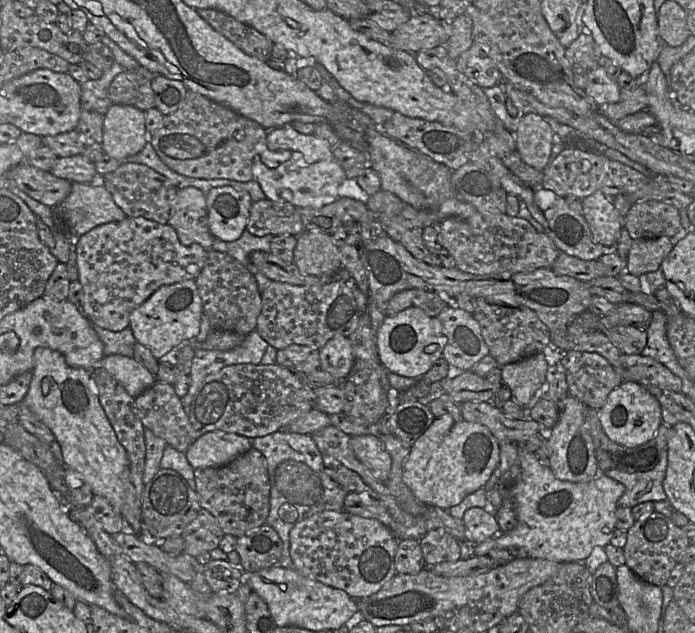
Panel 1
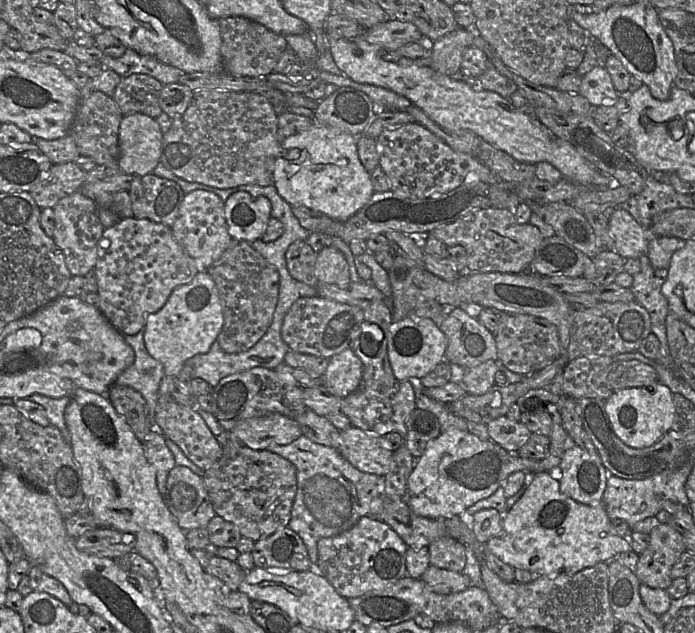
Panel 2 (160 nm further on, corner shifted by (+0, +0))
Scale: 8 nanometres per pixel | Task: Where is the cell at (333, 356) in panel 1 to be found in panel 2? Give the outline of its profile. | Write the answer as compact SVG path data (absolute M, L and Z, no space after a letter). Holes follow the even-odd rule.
M348 348L329 359L328 366L321 377L321 385L330 393L343 399L356 390L362 373L362 361L352 348Z

